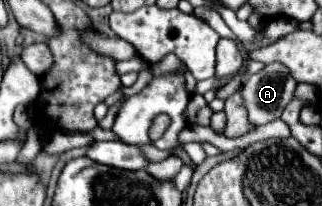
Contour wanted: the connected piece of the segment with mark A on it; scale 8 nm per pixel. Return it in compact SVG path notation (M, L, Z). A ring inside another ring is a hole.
M265 65L263 71L249 75L243 85L245 105L249 109L249 121L255 125L279 119L283 109L295 97L295 79L289 77L285 65Z

